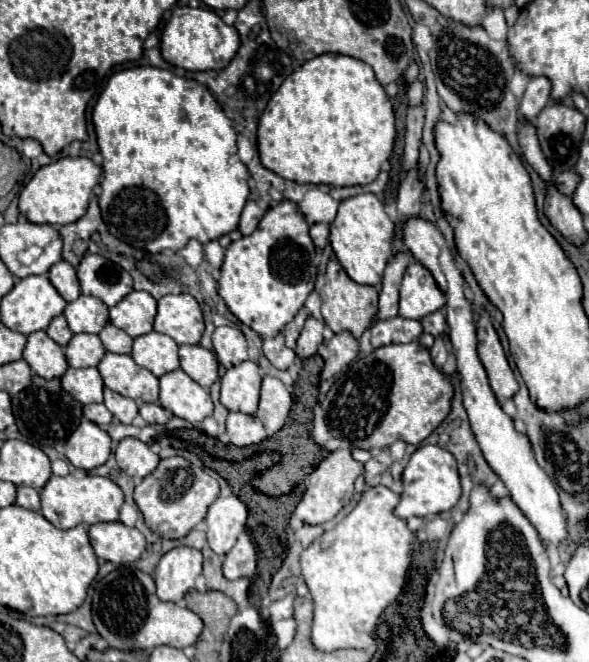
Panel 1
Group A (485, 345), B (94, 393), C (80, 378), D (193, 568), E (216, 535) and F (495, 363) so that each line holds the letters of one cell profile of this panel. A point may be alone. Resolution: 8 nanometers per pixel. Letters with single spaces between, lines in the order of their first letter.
A F
B C
D
E

